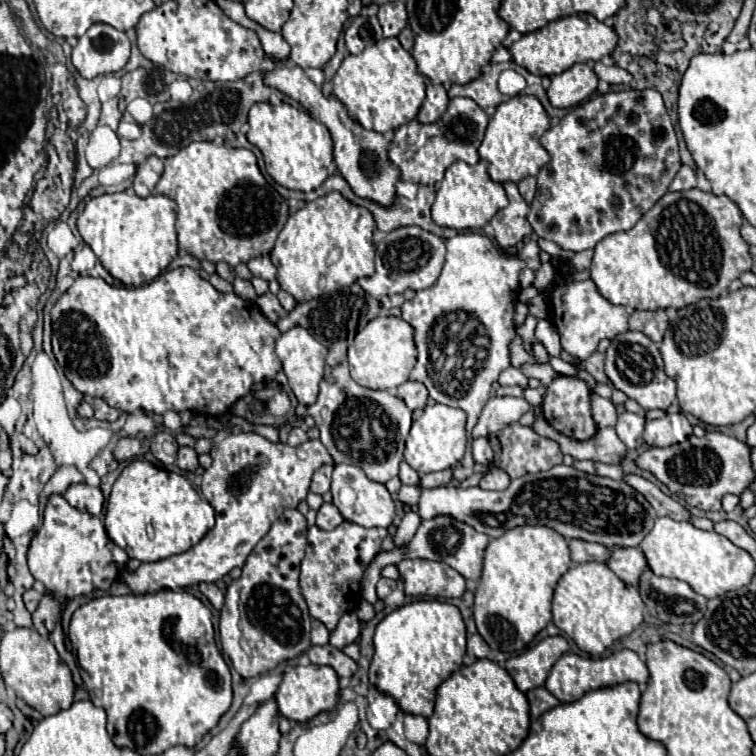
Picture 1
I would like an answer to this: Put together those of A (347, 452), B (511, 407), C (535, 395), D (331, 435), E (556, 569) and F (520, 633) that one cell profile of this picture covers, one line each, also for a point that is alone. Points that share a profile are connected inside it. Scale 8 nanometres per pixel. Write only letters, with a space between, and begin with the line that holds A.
A D
B
C
E F

